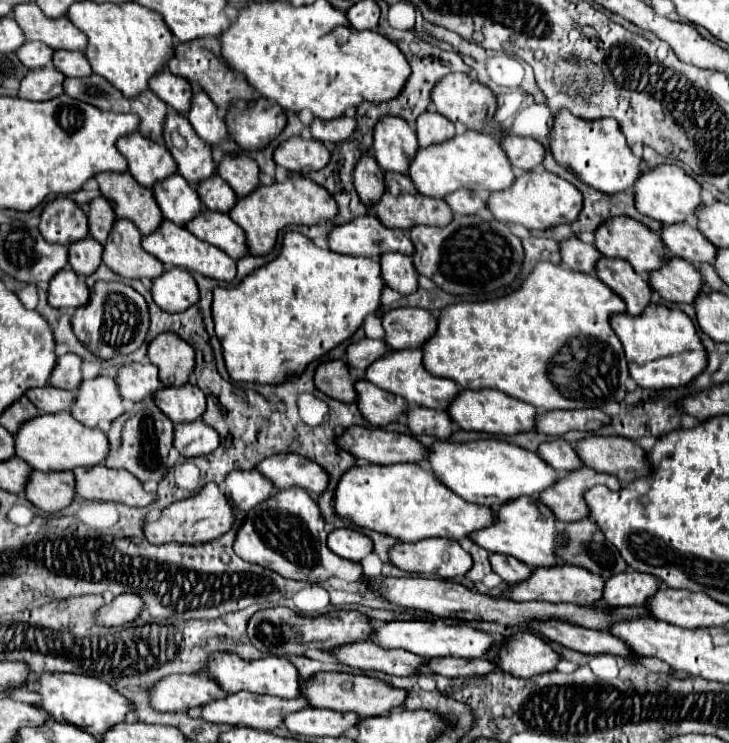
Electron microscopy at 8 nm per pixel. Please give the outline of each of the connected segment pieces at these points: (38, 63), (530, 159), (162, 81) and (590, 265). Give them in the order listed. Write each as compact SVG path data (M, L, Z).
M25 42L17 50L19 62L23 66L27 66L29 70L49 66L51 64L51 54L53 54L53 50L49 46L43 46L43 42Z
M507 134L499 140L499 144L503 146L503 150L505 150L505 154L507 154L515 172L527 172L527 170L539 168L541 162L543 162L545 150L533 138Z
M163 68L155 78L149 82L149 88L171 108L175 108L181 114L189 112L191 106L191 84L185 78L179 78L171 74L167 68Z
M567 238L567 242L559 242L559 252L563 266L585 274L591 274L595 270L595 260L599 260L601 256L593 244L585 244L577 238Z

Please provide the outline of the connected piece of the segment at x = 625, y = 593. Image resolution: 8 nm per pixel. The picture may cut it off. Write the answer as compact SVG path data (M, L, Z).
M623 572L613 574L605 580L603 600L617 608L617 606L643 606L649 596L657 592L657 580L651 574L641 572Z

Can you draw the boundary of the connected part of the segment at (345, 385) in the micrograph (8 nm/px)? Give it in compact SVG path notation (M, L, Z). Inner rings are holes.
M343 360L321 362L313 376L315 388L339 402L355 402L355 380Z

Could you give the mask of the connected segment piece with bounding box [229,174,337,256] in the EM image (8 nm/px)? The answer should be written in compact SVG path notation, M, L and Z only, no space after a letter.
M291 174L285 182L273 182L269 186L261 184L255 192L243 196L237 200L237 204L231 208L229 216L233 222L237 222L247 238L247 250L253 256L267 254L277 240L277 232L291 224L319 224L325 220L331 220L337 214L335 200L323 190L323 186L311 182L311 178L303 174Z

